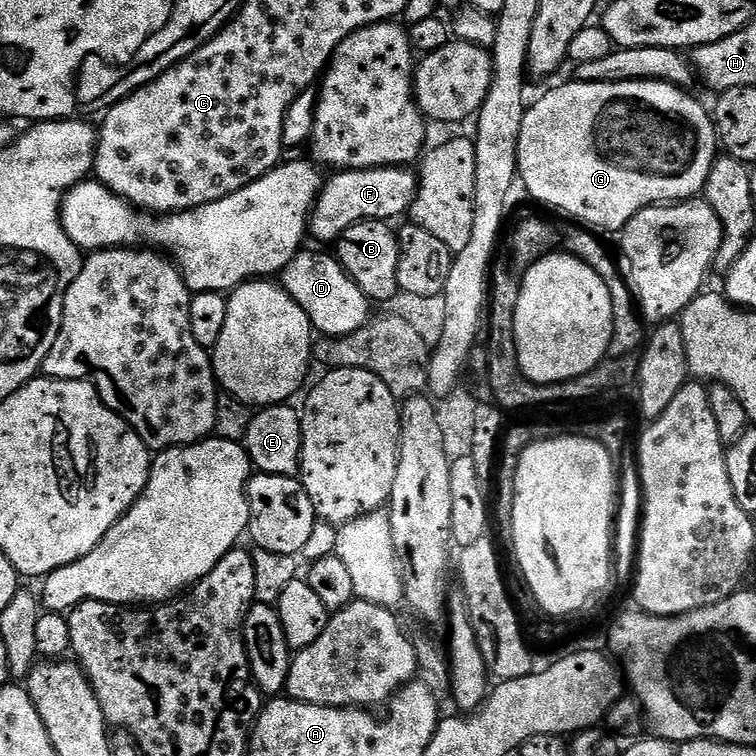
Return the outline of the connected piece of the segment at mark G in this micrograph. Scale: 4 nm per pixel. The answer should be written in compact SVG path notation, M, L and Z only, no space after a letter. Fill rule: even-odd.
M627 80L626 82L614 82L613 84L581 84L571 82L561 88L552 88L536 105L529 107L524 114L522 122L522 134L518 138L518 180L524 188L536 200L573 216L573 221L593 229L605 228L613 234L619 233L638 214L647 208L654 208L657 204L671 204L682 200L691 200L703 193L706 182L710 178L712 164L718 155L718 137L713 117L695 100L691 91L675 88L661 80Z

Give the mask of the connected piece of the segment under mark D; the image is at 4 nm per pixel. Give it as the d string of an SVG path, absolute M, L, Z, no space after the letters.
M301 250L294 259L289 262L284 271L279 273L279 283L298 302L310 318L313 329L321 337L331 338L334 336L345 336L354 334L354 330L368 323L373 315L373 301L369 300L335 255L308 252Z

